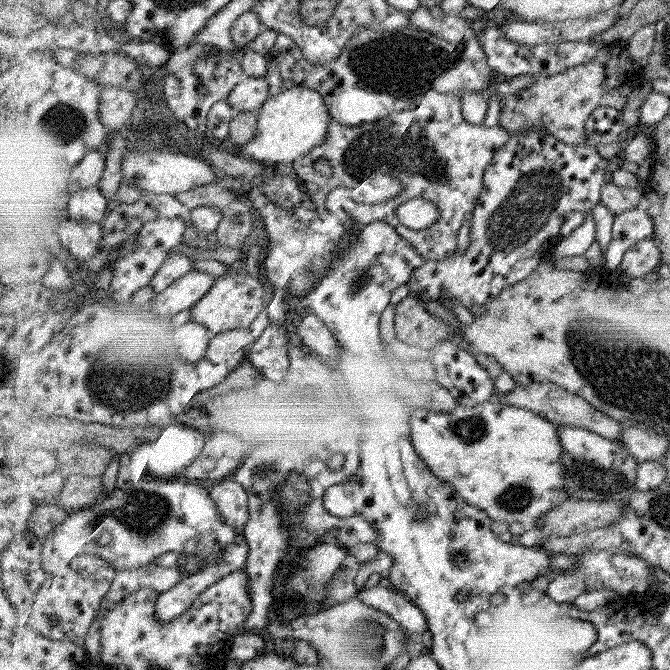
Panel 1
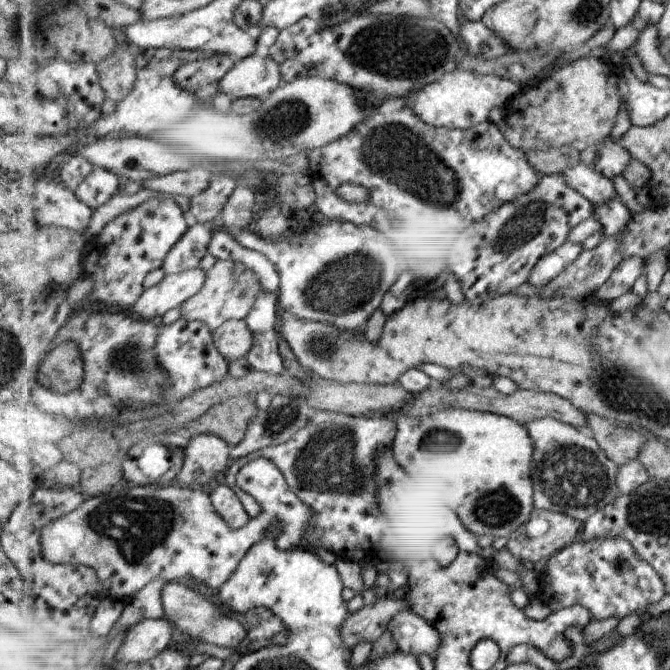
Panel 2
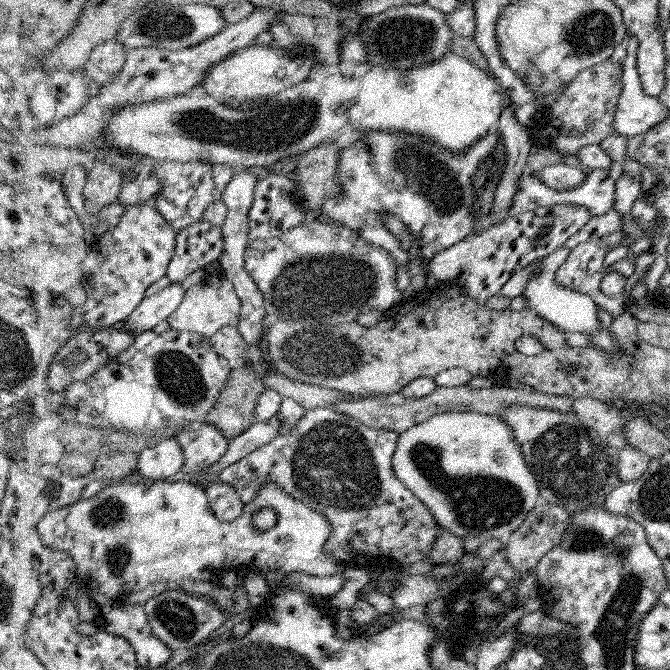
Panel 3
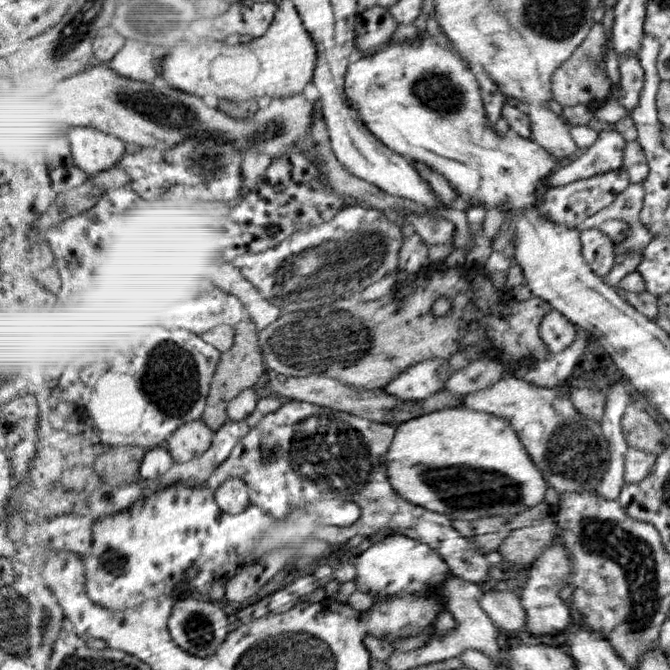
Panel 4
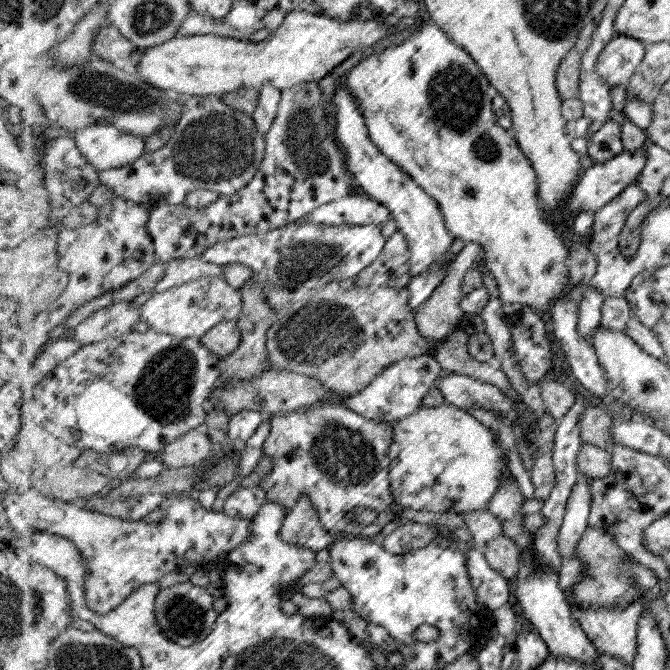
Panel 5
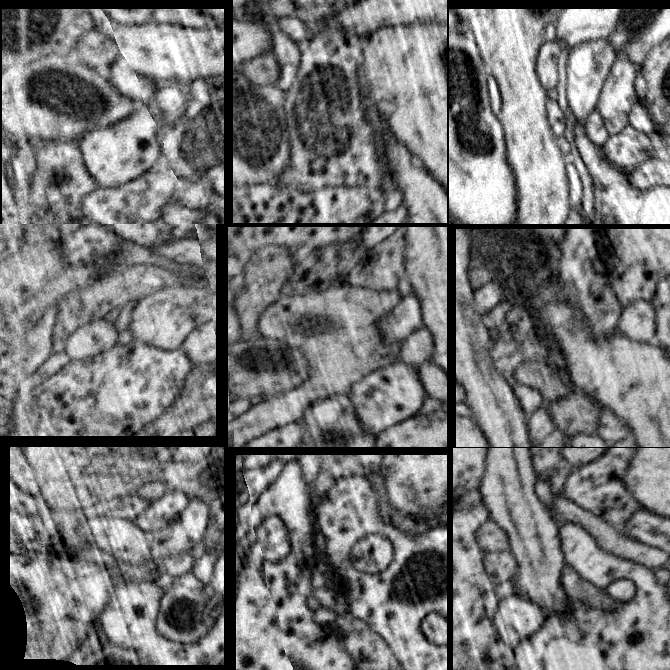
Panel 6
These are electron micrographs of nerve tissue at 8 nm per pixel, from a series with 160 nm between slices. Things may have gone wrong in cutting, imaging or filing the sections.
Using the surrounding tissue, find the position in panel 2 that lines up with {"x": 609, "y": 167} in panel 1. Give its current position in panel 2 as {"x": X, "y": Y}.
{"x": 602, "y": 177}

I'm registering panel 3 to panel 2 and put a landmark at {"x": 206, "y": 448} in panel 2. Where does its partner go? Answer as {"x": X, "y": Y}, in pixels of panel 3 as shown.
{"x": 210, "y": 443}

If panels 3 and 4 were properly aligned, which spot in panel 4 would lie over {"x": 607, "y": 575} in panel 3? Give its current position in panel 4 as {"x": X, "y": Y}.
{"x": 624, "y": 578}

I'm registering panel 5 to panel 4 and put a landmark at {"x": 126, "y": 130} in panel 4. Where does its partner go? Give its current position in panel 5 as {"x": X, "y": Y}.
{"x": 131, "y": 136}

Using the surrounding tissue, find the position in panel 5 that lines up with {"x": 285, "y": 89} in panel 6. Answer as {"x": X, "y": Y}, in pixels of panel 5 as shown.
{"x": 268, "y": 108}

